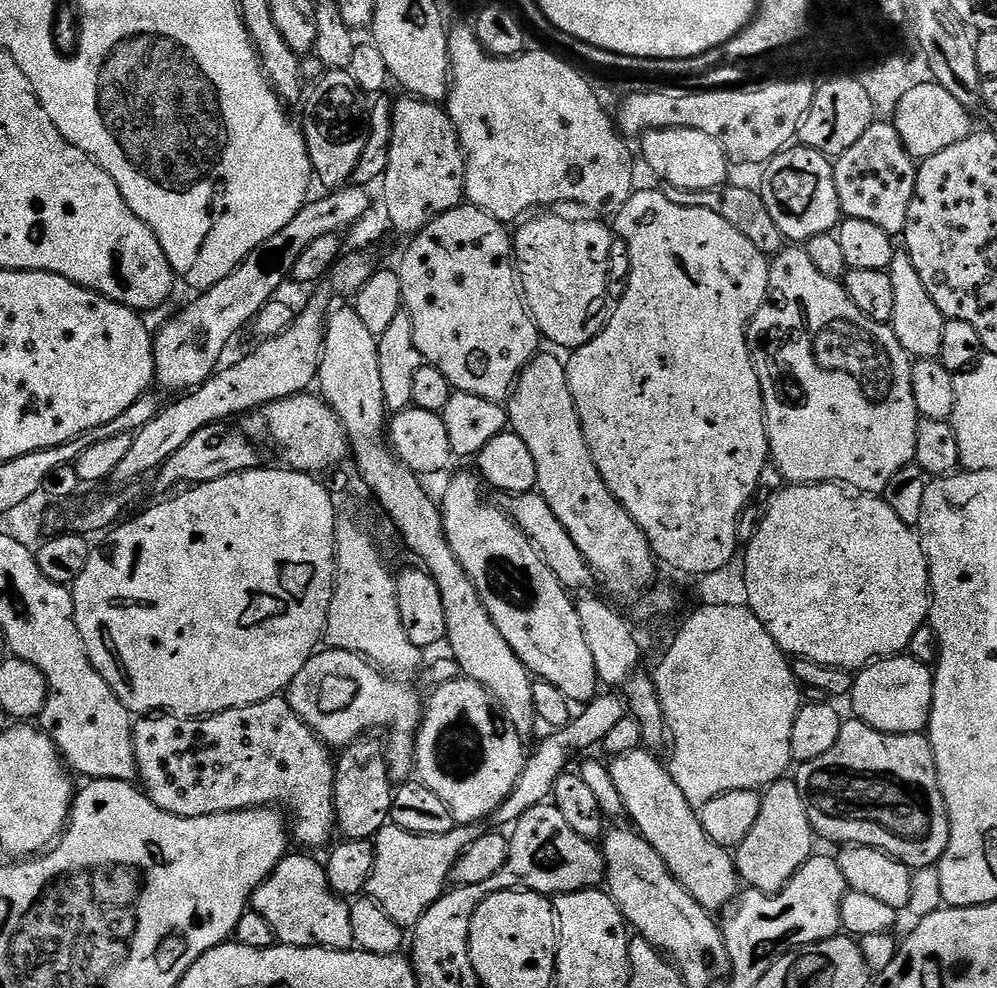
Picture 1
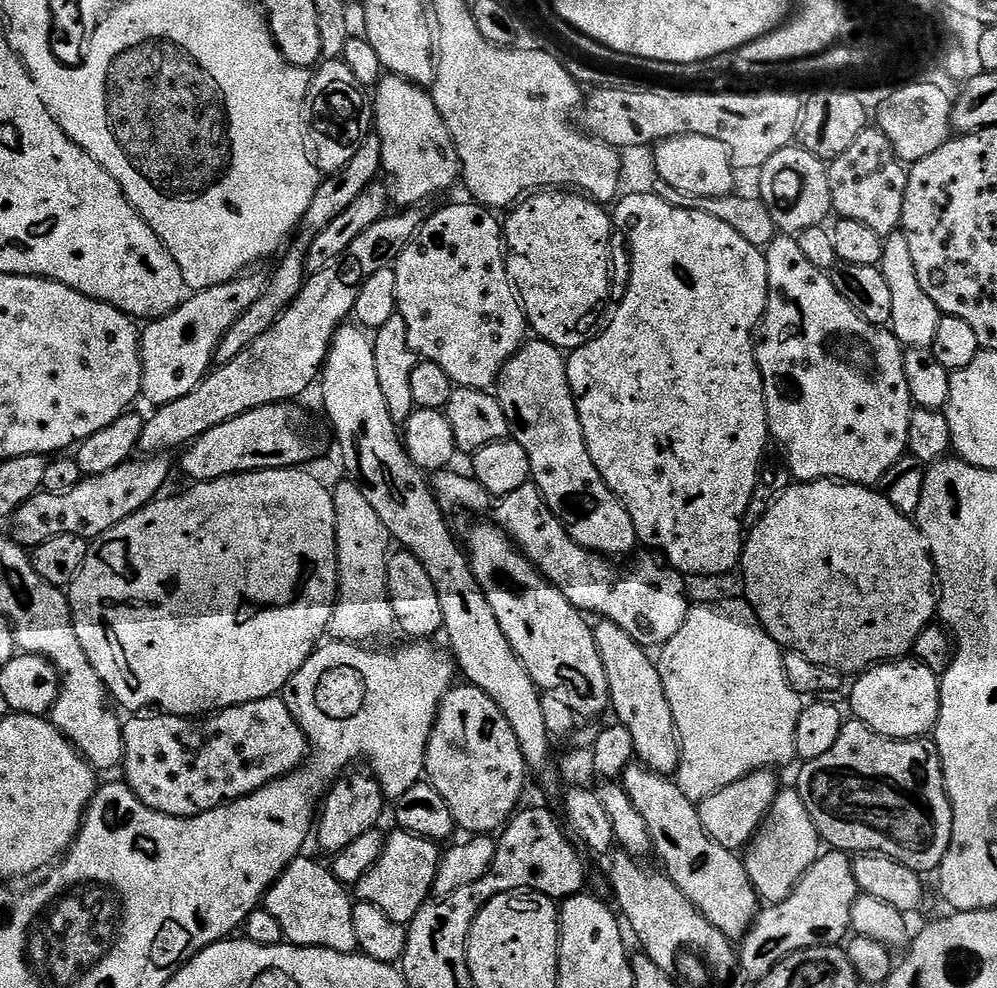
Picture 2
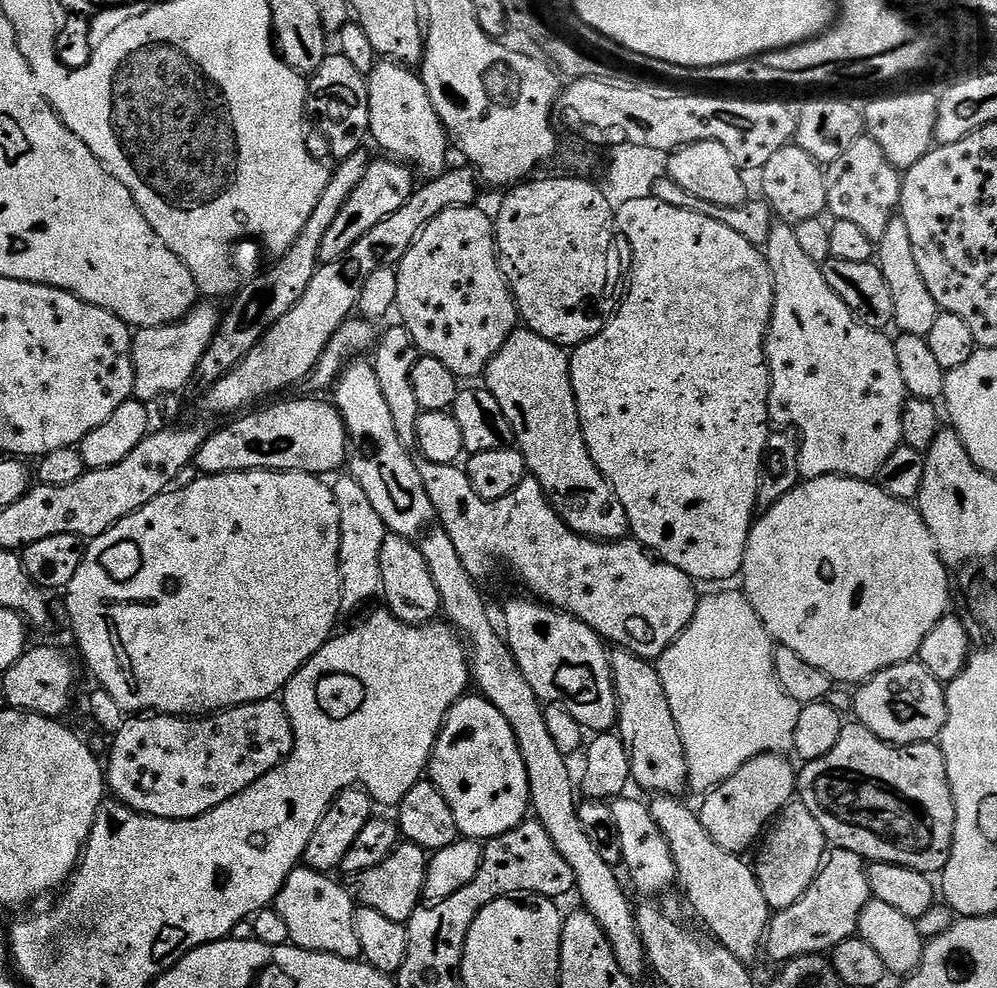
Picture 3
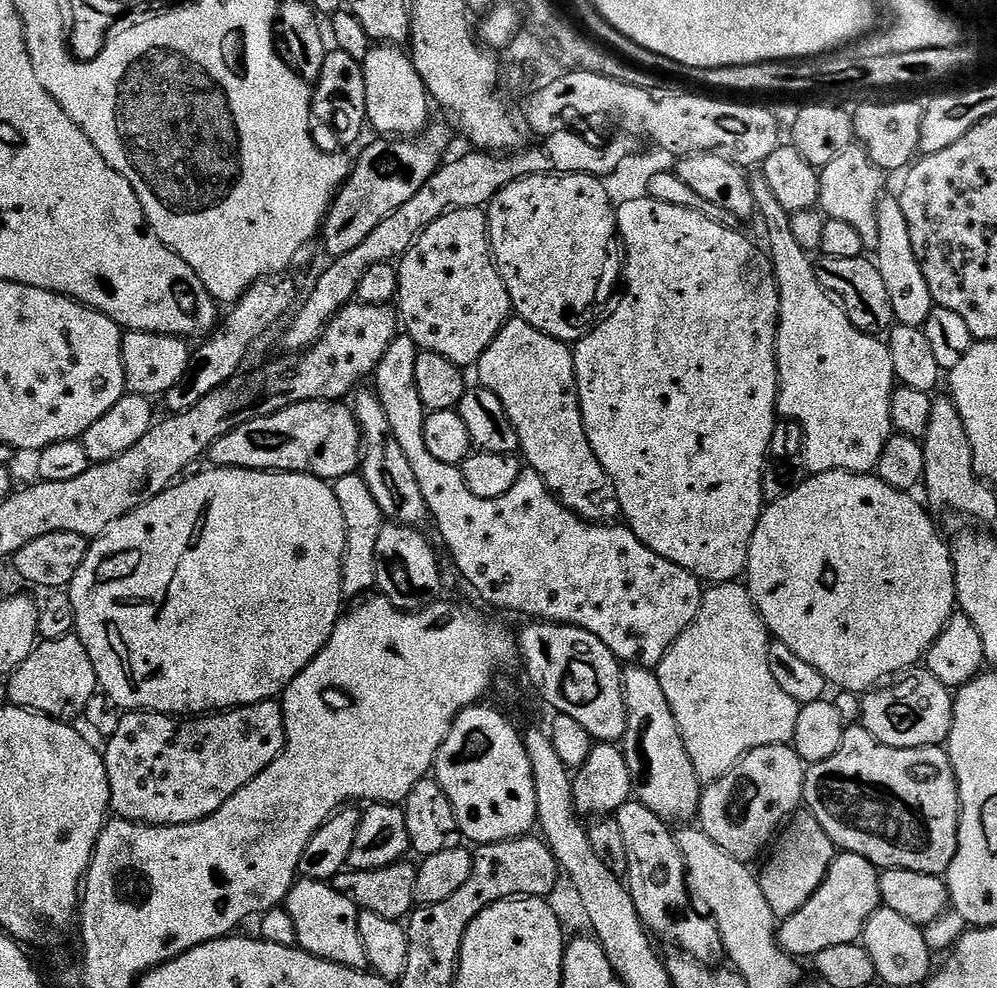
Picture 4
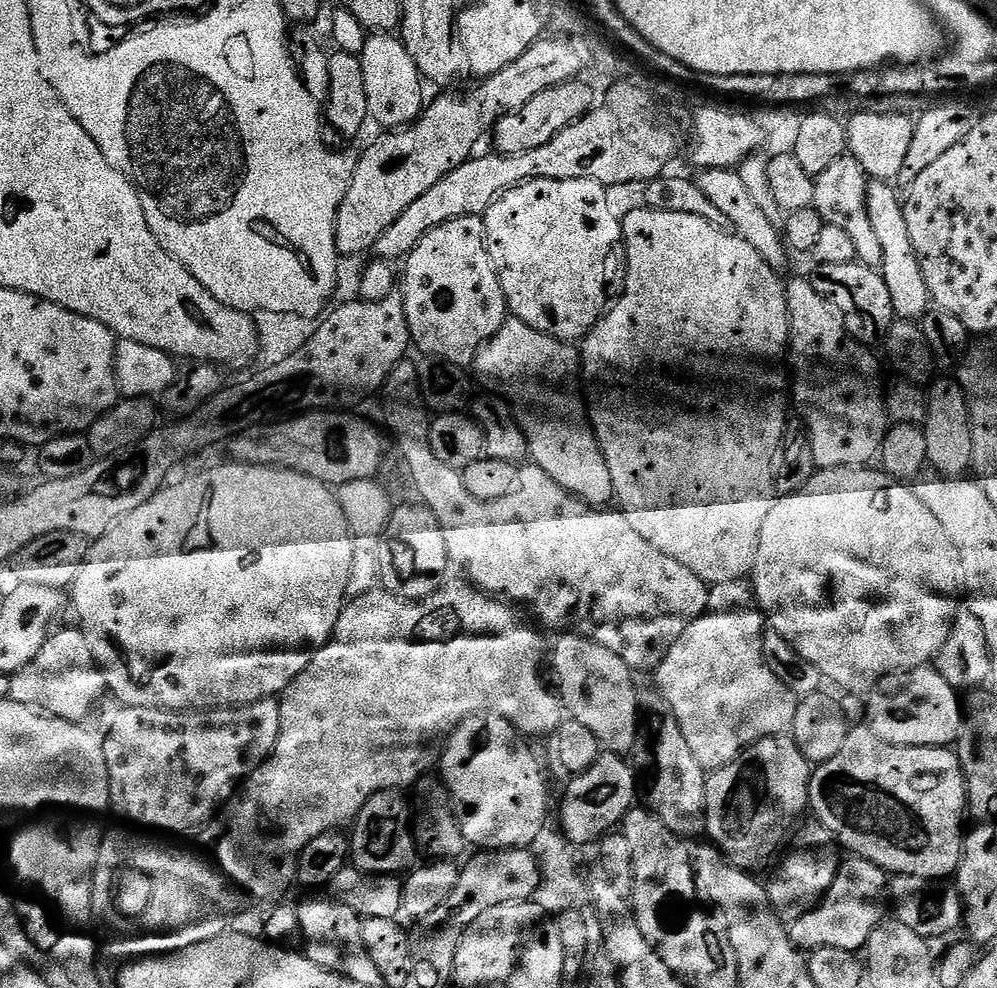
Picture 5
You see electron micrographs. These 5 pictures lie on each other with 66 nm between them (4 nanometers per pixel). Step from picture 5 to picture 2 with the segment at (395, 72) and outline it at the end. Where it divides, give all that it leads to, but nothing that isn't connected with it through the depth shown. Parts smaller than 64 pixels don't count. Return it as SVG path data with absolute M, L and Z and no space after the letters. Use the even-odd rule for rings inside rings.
M388 74L376 85L374 95L374 134L382 142L383 175L392 179L391 203L414 208L450 191L461 179L462 169L454 138L438 114L431 91Z

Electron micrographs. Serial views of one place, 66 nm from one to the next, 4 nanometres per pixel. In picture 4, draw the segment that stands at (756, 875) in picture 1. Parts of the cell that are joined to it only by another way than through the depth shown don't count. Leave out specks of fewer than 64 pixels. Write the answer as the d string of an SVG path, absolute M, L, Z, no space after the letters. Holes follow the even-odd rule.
M800 810L787 821L771 852L772 857L765 862L764 869L758 872L758 879L770 910L776 917L783 918L802 910L802 906L810 902L814 890L822 886L838 849L826 830L822 830L818 818L814 818L807 810Z

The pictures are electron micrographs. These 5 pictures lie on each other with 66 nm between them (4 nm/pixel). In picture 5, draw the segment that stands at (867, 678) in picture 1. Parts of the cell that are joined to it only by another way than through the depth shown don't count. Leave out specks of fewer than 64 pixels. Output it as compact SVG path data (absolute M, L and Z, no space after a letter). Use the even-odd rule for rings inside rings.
M925 666L916 669L907 677L908 685L893 696L880 696L867 705L867 727L873 734L894 746L926 746L946 748L955 745L966 719L960 713L960 700L957 689L942 678L935 667Z

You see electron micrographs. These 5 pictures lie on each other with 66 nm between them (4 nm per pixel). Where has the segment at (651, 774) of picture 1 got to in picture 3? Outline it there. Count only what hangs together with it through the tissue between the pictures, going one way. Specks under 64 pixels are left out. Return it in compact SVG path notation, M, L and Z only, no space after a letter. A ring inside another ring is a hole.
M657 795L653 800L656 801L651 801L650 807L654 814L654 822L658 822L666 842L670 842L670 854L676 863L676 878L679 887L684 887L684 892L688 895L689 902L696 907L701 922L712 931L709 932L711 939L721 944L726 950L730 950L730 954L734 954L738 959L752 962L756 952L758 956L758 946L763 945L766 939L770 919L770 909L762 894L762 886L758 886L758 878L753 865L749 861L747 864L744 858L735 852L722 850L722 846L713 842L710 834L706 834L706 826L702 826L699 815L693 809L691 812L683 804L683 799Z

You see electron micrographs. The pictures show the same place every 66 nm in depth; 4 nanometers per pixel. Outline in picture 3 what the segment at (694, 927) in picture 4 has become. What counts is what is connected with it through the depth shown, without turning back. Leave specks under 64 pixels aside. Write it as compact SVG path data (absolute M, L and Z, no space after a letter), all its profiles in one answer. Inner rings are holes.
M617 798L611 801L614 810L614 818L618 822L618 839L622 841L622 868L628 871L632 884L644 895L644 898L656 898L659 892L667 890L671 884L677 883L676 863L670 854L670 842L662 834L658 822L654 822L654 814L647 803L640 800L628 800L629 798Z

